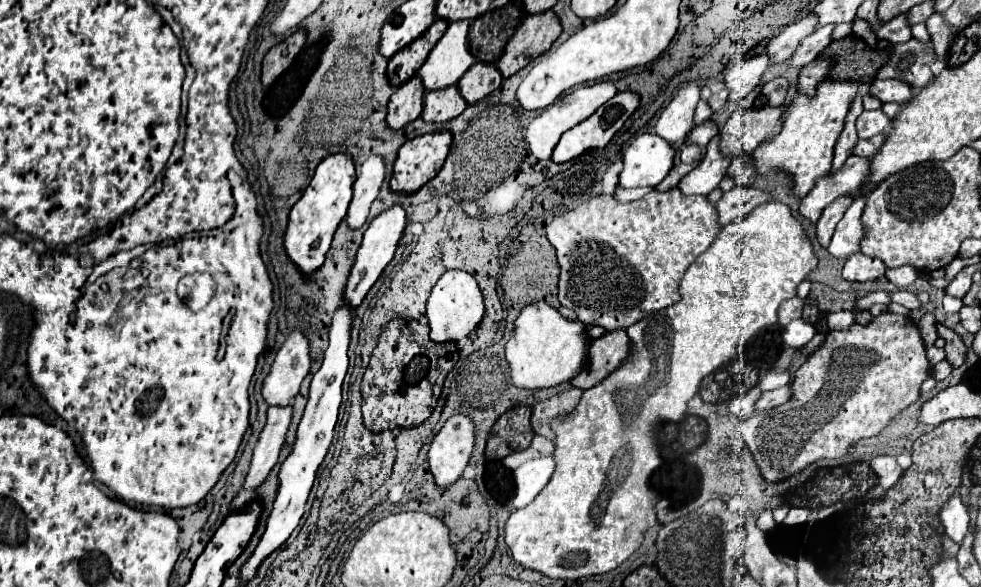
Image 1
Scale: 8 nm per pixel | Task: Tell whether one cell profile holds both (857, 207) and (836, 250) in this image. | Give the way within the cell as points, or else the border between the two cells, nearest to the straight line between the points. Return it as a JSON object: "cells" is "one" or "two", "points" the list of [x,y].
{"cells":"one","points":[[846,231],[838,242]]}

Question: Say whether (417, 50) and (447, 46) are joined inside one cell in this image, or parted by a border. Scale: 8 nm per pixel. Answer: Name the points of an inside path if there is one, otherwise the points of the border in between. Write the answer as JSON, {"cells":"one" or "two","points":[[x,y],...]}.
{"cells":"two","points":[[417,74],[418,69],[426,62],[430,51],[432,51],[436,43],[440,41],[443,34],[448,30],[450,22]]}

